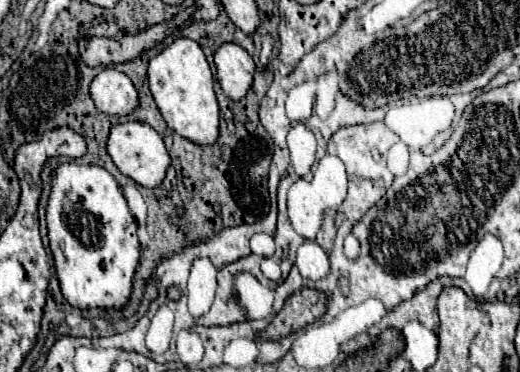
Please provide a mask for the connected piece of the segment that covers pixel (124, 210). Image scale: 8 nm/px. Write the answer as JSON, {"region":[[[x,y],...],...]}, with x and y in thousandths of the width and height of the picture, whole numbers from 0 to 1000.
{"region":[[[144,435],[113,441],[98,495],[90,618],[121,801],[152,833],[237,828],[252,801],[271,661],[263,597],[229,495],[190,446],[152,446]]]}

